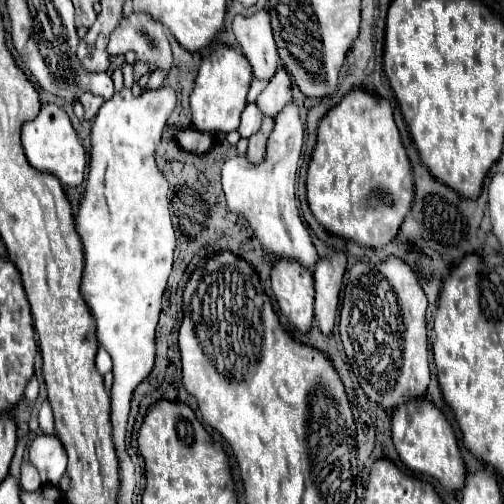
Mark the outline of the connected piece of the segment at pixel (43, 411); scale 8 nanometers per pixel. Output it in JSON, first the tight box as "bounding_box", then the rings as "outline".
{"bounding_box":[39,401,53,435],"outline":[[[43,401],[41,403],[41,409],[39,409],[39,425],[41,425],[41,429],[47,435],[53,435],[53,413],[51,413],[49,401]]]}

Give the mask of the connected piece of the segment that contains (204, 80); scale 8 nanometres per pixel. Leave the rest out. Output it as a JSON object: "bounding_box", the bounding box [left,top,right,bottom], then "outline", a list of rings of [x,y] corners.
{"bounding_box":[191,43,253,135],"outline":[[[219,43],[203,57],[203,63],[197,71],[195,87],[191,93],[191,113],[193,113],[193,127],[197,131],[221,133],[227,135],[239,127],[241,111],[247,105],[249,85],[253,81],[251,65],[247,57],[239,49],[233,49],[225,43]]]}

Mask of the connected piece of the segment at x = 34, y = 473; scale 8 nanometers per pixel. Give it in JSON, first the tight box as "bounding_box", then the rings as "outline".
{"bounding_box":[19,459,43,491],"outline":[[[25,459],[23,465],[21,465],[21,479],[19,479],[23,491],[35,491],[43,485],[41,477],[39,477],[39,471]]]}

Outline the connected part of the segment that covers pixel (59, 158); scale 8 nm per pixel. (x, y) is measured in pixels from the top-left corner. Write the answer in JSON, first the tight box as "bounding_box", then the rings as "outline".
{"bounding_box":[23,103,87,187],"outline":[[[55,103],[43,105],[39,115],[23,125],[23,149],[25,149],[27,161],[29,161],[29,165],[33,165],[33,169],[55,175],[61,181],[61,185],[77,187],[83,183],[87,153],[71,125],[67,111],[61,109],[59,105],[55,105]]]}

